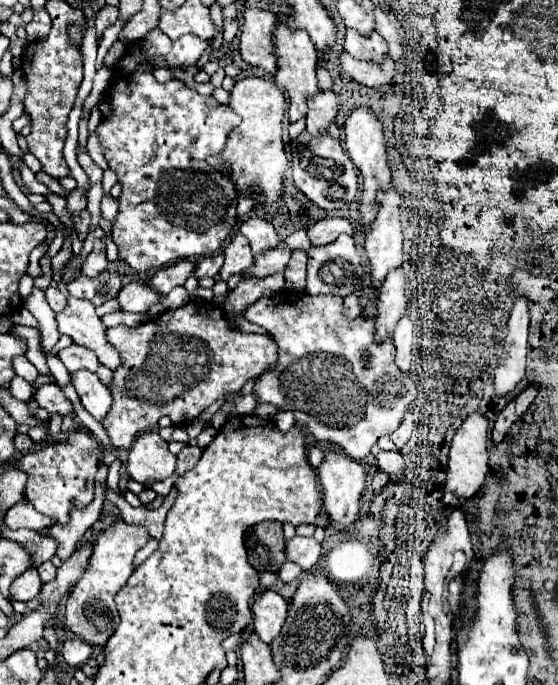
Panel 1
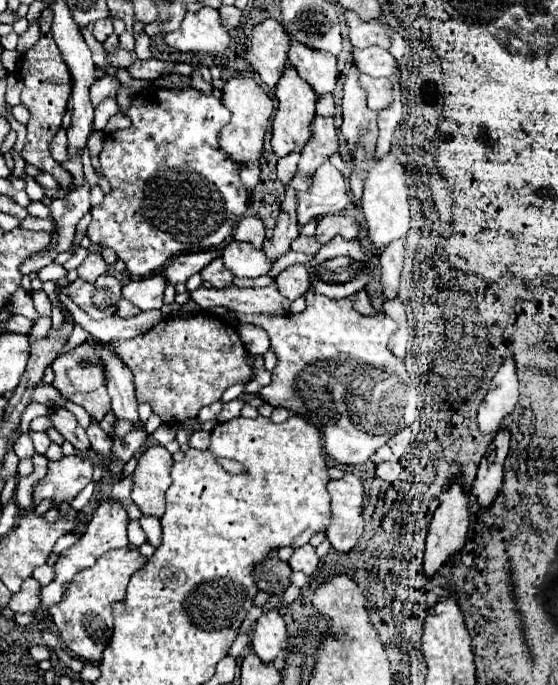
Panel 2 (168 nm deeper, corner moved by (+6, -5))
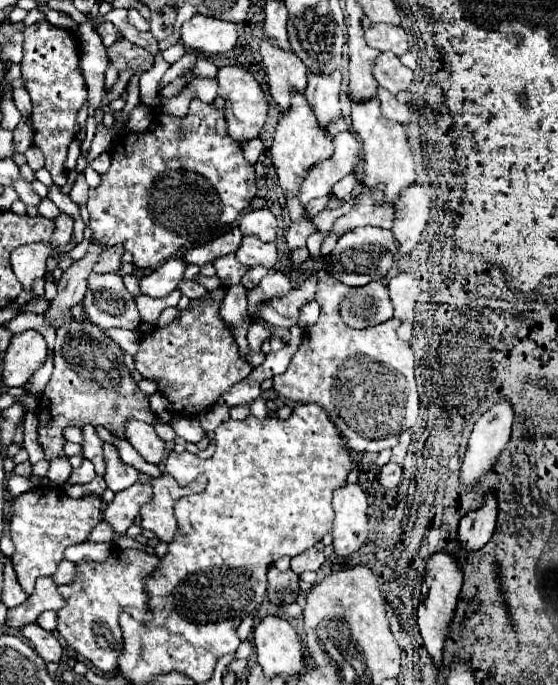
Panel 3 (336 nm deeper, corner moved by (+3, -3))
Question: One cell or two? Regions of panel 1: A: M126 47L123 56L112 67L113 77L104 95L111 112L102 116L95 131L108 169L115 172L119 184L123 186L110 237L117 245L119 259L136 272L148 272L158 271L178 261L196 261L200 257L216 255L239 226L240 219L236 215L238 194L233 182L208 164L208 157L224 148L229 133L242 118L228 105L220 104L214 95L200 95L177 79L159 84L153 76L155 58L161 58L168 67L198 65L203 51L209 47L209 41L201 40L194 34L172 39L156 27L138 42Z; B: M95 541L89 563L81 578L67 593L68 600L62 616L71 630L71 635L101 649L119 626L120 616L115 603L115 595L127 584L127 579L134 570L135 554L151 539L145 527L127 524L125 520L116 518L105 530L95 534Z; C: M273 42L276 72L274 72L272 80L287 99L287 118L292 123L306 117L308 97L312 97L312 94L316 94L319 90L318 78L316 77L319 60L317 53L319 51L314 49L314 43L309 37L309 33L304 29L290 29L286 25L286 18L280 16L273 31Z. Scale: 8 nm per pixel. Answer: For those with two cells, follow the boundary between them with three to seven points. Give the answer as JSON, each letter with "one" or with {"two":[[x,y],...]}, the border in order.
{"A":"one","B":"one","C":"one"}

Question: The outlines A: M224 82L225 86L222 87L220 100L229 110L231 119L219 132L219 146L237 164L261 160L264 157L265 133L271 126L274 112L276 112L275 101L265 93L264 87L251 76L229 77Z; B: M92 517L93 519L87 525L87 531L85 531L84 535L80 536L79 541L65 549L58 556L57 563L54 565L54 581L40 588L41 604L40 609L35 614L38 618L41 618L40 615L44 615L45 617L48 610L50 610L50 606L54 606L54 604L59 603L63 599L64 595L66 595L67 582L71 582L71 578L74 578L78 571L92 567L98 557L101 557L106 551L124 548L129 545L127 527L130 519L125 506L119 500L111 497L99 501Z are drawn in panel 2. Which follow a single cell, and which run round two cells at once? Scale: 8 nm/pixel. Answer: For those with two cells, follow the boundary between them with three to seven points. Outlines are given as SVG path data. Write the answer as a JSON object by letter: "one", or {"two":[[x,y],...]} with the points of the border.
{"A":"one","B":"one"}

